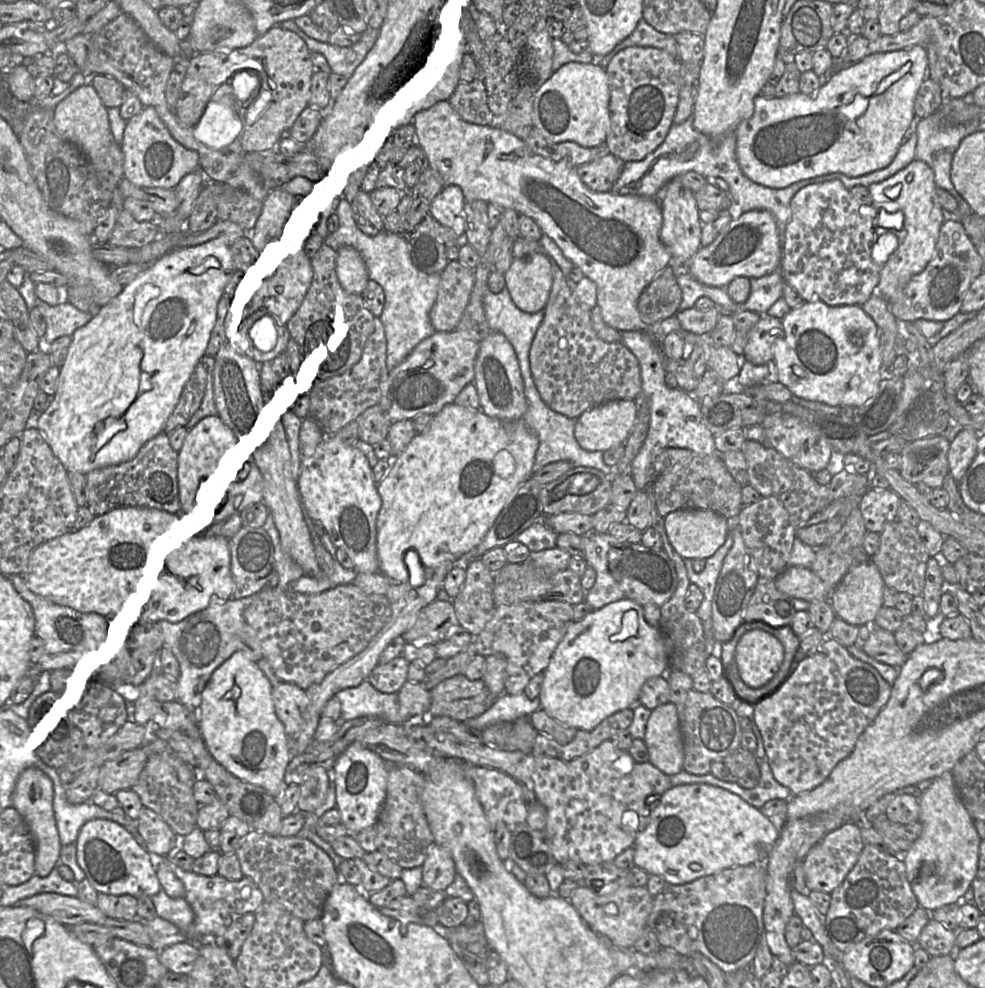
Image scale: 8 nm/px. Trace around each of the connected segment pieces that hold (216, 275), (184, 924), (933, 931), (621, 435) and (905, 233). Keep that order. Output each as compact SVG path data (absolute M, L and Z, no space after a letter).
M208 241L195 246L175 248L148 265L133 281L124 286L117 297L99 308L89 323L74 332L66 360L60 367L57 390L46 410L39 414L35 427L40 430L44 440L67 472L88 474L98 468L130 461L148 441L164 432L166 422L175 410L186 383L205 355L217 321L220 302L226 299L236 277L237 272L230 247L221 241Z
M163 889L150 897L156 915L177 926L182 932L187 932L194 921L194 912L184 898L171 898Z
M931 918L921 931L915 946L924 949L931 957L955 953L956 933Z
M635 400L606 401L575 420L575 439L587 451L604 452L624 444L634 426L636 414Z
M914 159L893 176L871 184L867 189L877 218L880 208L889 212L902 211L904 215L903 227L895 234L898 247L884 265L877 286L877 294L887 303L895 303L903 300L903 290L910 279L921 273L932 259L940 228L944 223L943 209L938 200L934 173L925 162L918 159Z

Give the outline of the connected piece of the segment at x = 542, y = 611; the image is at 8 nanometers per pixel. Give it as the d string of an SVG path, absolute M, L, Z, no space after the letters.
M559 600L524 601L495 607L492 619L479 635L473 636L473 643L482 656L501 653L506 657L506 694L523 693L529 681L545 671L557 645L574 622L573 612L573 605Z

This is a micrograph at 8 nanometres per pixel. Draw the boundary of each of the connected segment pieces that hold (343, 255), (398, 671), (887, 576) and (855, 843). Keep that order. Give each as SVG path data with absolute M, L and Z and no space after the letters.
M352 246L331 247L335 251L335 275L340 284L359 294L364 289L367 276L361 255Z
M403 656L378 664L368 681L380 692L397 693L408 681L409 664Z
M896 520L888 524L880 533L879 549L870 557L887 588L907 593L911 597L922 596L929 558L916 527L904 526Z
M847 822L827 833L814 845L803 859L805 883L810 891L831 893L839 887L847 874L855 866L864 847L860 827L857 822Z

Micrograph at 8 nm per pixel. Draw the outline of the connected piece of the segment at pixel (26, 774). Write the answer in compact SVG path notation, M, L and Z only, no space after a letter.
M24 768L14 777L9 791L9 806L26 825L35 845L35 875L47 876L60 859L60 843L53 815L49 781L38 769Z

